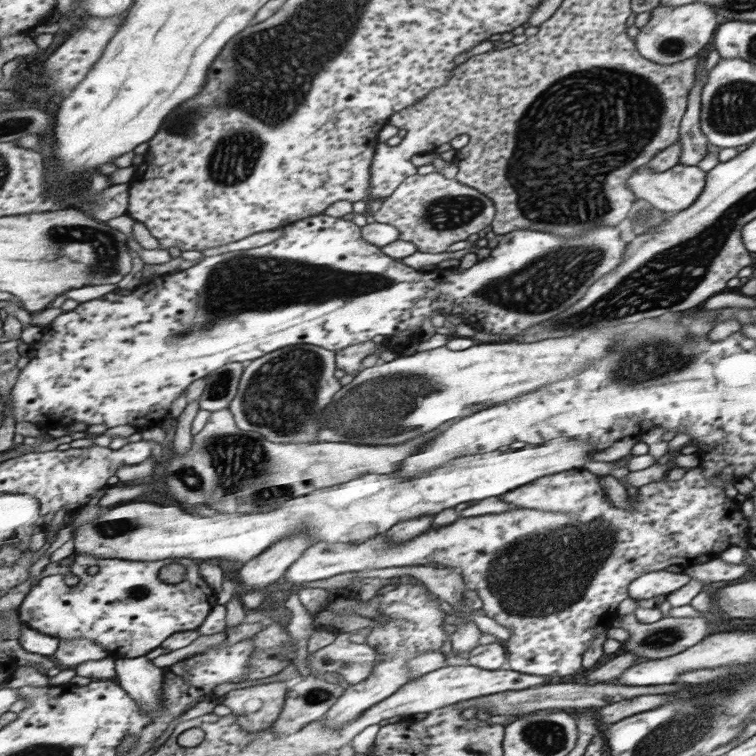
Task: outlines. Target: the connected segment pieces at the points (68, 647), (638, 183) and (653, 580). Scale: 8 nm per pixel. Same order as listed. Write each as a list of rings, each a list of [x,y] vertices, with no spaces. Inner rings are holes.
[[[61,640],[61,646],[55,654],[63,666],[77,668],[77,664],[89,662],[89,660],[103,660],[107,658],[107,650],[103,645],[93,640]]]
[[[678,163],[675,167],[663,172],[654,172],[644,166],[629,176],[627,185],[632,189],[633,196],[636,199],[647,201],[656,211],[661,210],[674,214],[684,211],[685,208],[691,207],[696,202],[696,199],[700,196],[701,188],[703,188],[703,178],[707,178],[707,175],[695,165],[689,167]]]
[[[663,569],[653,572],[645,572],[629,582],[629,598],[637,601],[639,599],[651,598],[662,594],[666,596],[670,592],[681,588],[690,580],[690,576],[683,571],[677,573],[667,572]]]

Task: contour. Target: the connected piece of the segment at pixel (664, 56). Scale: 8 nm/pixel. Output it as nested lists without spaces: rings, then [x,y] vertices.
[[[701,1],[681,6],[655,6],[649,11],[648,22],[634,31],[634,39],[640,55],[657,64],[673,64],[697,55],[712,38],[718,25],[713,5]]]

